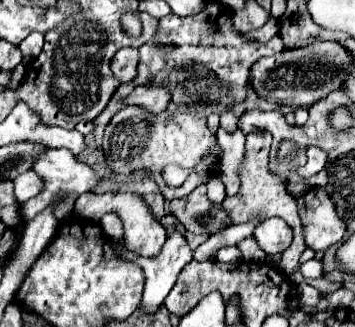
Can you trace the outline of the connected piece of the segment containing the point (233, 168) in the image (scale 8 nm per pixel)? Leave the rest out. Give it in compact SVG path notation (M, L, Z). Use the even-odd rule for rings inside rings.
M219 127L217 143L221 147L219 177L225 185L227 197L233 197L239 187L239 169L243 167L245 161L245 135L239 129L233 135L229 135Z

